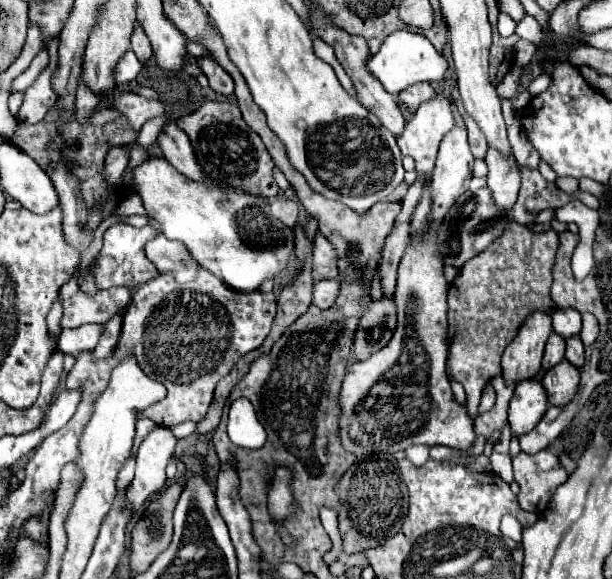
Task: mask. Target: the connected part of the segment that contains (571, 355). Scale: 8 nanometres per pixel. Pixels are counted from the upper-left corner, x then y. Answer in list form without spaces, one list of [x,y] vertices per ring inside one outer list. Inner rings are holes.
[[[570,336],[566,338],[566,360],[580,368],[584,364],[584,344],[580,336]]]

